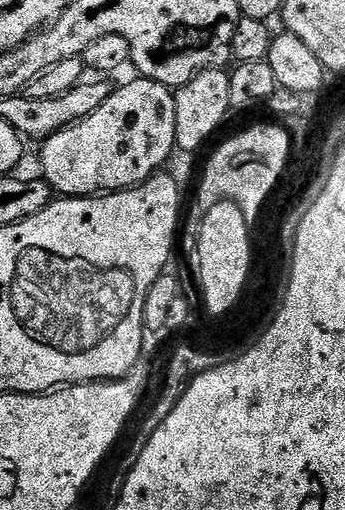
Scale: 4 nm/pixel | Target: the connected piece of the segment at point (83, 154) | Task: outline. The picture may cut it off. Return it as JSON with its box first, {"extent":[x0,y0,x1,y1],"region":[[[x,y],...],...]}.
{"extent":[41,77,176,197],"region":[[[148,77],[134,80],[111,92],[109,99],[105,99],[105,103],[101,103],[93,115],[57,131],[42,142],[41,177],[56,194],[63,197],[92,197],[137,187],[160,172],[164,168],[163,164],[170,159],[171,152],[176,152],[174,92],[161,83],[150,81]]]}

